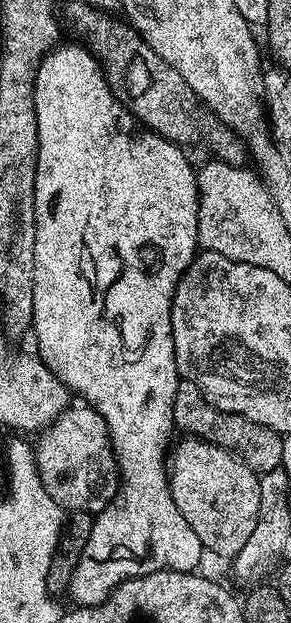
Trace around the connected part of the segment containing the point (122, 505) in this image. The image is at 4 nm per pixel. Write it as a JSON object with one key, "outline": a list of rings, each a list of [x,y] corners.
{"outline":[[[57,44],[36,68],[34,83],[34,111],[38,123],[38,155],[36,156],[36,182],[34,183],[34,215],[36,216],[36,238],[34,239],[34,315],[31,332],[36,333],[36,349],[41,363],[57,377],[81,402],[87,403],[102,415],[112,438],[112,450],[116,452],[116,466],[120,469],[120,490],[115,499],[100,513],[95,514],[93,530],[86,540],[85,549],[74,567],[67,592],[72,595],[77,606],[100,605],[122,583],[135,577],[157,573],[160,569],[173,569],[175,573],[190,573],[199,570],[200,560],[206,557],[204,544],[194,535],[194,527],[182,519],[182,511],[172,498],[168,486],[170,472],[170,442],[173,440],[174,426],[172,408],[176,394],[176,360],[174,359],[174,335],[172,334],[172,300],[180,277],[196,258],[200,240],[198,239],[198,183],[197,170],[192,169],[183,148],[174,142],[159,137],[152,129],[145,129],[131,111],[124,108],[110,91],[108,81],[100,69],[96,57],[83,44]]]}

